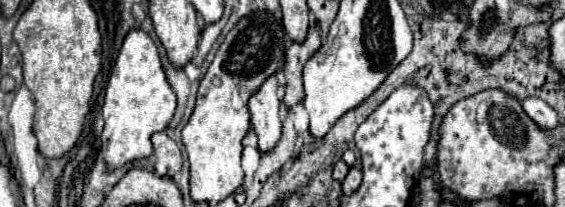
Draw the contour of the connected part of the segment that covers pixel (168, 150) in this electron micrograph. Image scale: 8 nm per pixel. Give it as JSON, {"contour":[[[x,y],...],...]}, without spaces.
{"contour":[[[155,132],[151,136],[151,142],[153,142],[157,176],[173,176],[177,170],[181,170],[183,166],[181,150],[165,132]]]}

